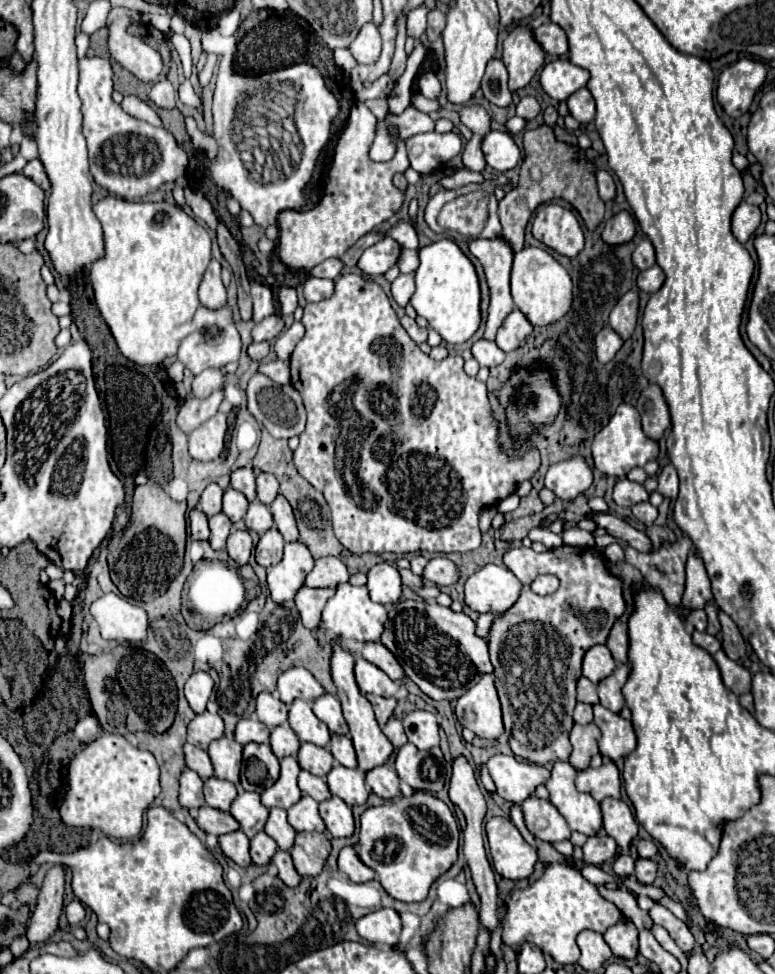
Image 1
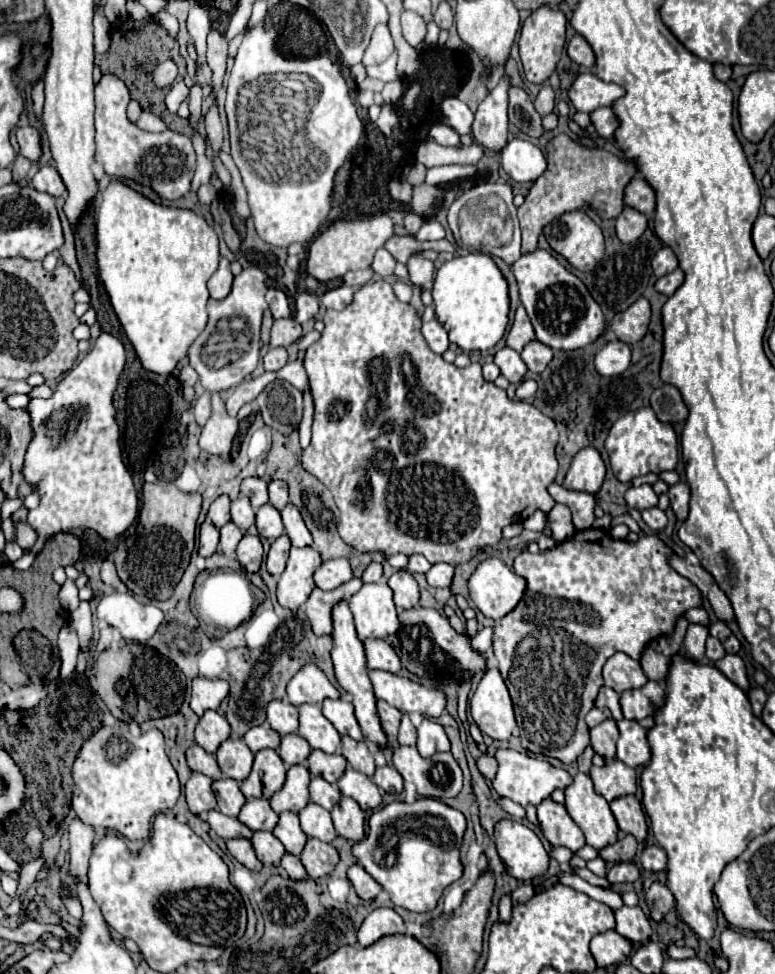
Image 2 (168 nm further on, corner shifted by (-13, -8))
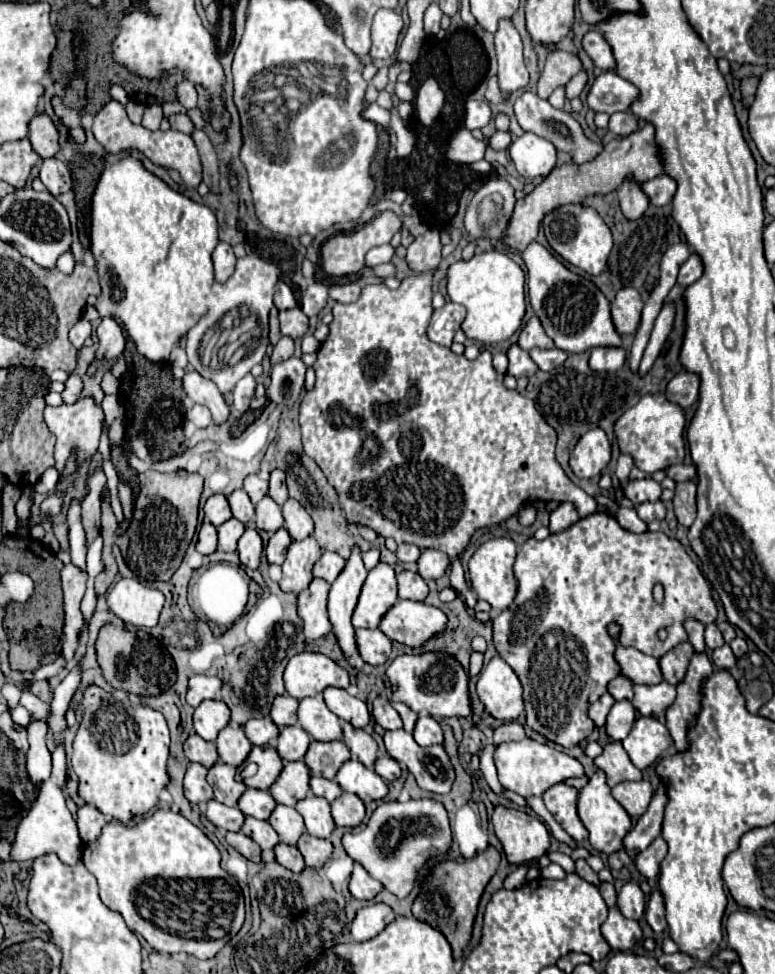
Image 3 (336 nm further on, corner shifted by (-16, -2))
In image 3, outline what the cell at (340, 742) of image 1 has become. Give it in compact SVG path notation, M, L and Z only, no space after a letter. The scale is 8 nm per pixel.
M342 722L342 730L344 730L344 738L342 742L350 748L350 752L366 766L366 768L374 768L376 762L376 740L360 728L354 728L350 722Z

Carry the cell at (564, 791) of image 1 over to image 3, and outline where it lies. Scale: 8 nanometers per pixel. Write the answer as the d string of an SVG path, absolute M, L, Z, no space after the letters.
M596 770L596 774L590 778L590 782L580 790L580 796L578 796L578 814L580 814L580 820L584 822L586 830L590 832L588 840L590 840L590 846L594 850L612 854L612 852L624 848L622 840L630 832L630 828L632 828L632 820L630 820L628 812L612 798L610 788L606 784L606 774L602 770Z

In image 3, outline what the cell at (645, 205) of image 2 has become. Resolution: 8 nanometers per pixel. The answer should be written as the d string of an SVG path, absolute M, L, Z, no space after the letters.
M666 174L660 178L652 178L652 180L644 182L642 186L644 186L644 192L648 194L648 198L654 206L670 204L674 194L676 194L676 180L666 176Z

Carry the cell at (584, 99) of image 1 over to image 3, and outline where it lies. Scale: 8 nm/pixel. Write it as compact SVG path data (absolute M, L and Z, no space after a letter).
M616 112L610 116L610 124L608 124L608 130L614 132L616 136L628 136L632 132L636 132L640 126L638 126L638 118L634 114L628 114L628 112Z

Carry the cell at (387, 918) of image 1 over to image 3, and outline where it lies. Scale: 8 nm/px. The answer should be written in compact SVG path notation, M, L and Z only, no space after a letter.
M386 904L364 906L356 912L352 926L350 926L350 934L356 942L370 940L370 938L378 936L394 918L396 918L396 914Z

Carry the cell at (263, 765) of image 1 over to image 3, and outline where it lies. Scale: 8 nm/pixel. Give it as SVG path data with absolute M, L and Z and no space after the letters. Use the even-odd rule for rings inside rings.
M254 746L252 752L248 754L246 763L237 768L236 780L244 782L248 788L258 788L258 790L268 790L272 782L278 778L280 770L284 768L282 758L278 756L276 748L272 746ZM248 762L254 762L258 766L258 772L252 778L242 778L240 773Z

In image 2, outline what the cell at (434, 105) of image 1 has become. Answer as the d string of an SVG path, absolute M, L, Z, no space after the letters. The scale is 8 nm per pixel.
M503 78L479 104L471 126L473 140L491 152L499 152L507 144L507 88L509 80Z

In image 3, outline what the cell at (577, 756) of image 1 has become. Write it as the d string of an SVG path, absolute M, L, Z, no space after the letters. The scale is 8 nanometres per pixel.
M630 700L616 702L608 714L608 720L606 720L608 738L624 740L630 734L634 722L636 722L636 710L634 710L632 702Z

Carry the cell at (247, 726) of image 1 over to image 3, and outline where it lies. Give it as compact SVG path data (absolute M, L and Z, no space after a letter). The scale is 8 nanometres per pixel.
M264 716L264 718L252 718L246 722L244 726L246 730L246 736L248 740L254 744L254 746L264 746L272 740L278 738L278 726L272 722L270 716Z

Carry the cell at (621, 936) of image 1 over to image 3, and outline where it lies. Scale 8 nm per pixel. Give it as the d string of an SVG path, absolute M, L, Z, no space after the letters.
M626 882L618 894L618 908L622 910L622 914L626 918L634 918L640 920L644 916L644 908L646 908L646 900L644 894L638 886L638 882Z

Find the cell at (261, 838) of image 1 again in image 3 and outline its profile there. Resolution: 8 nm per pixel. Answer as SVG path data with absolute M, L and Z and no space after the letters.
M246 816L242 832L246 836L250 836L262 850L274 848L280 842L276 830L266 820L258 820L258 818L252 818L252 816Z

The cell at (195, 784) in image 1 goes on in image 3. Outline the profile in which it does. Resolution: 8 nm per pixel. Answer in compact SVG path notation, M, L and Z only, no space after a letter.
M192 762L186 770L184 796L194 804L212 800L212 786L208 784L206 774L208 774L208 770L202 764L196 764L196 762Z

